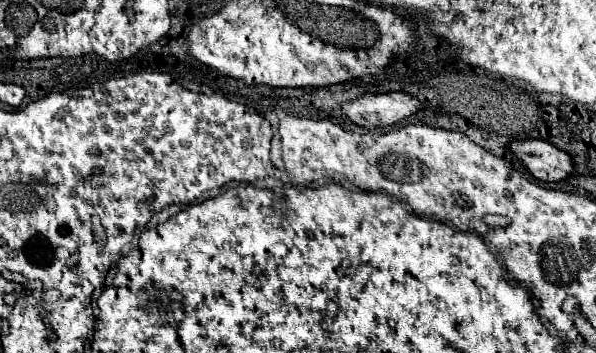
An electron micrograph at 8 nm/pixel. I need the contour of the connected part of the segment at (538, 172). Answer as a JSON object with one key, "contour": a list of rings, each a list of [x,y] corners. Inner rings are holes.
{"contour":[[[515,141],[511,151],[539,181],[563,181],[573,173],[571,157],[547,141]]]}

